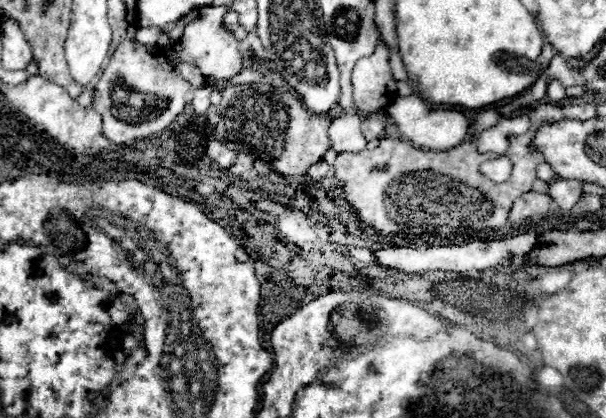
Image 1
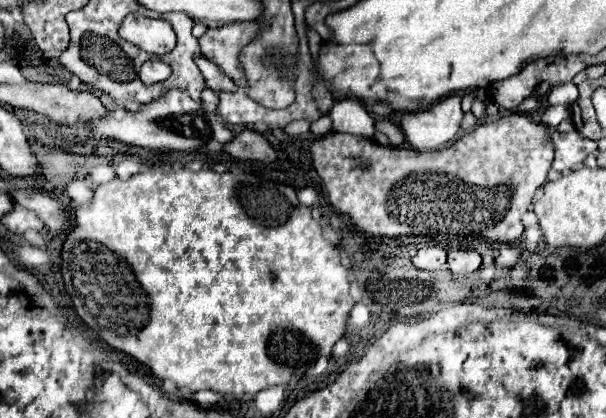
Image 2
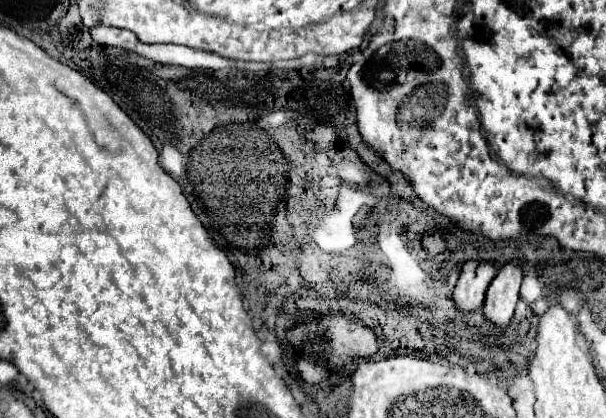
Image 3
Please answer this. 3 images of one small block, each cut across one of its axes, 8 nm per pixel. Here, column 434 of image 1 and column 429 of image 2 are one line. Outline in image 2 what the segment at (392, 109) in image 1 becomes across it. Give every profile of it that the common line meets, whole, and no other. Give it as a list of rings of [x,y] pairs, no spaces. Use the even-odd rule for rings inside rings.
[[[460,96],[446,98],[428,112],[410,112],[402,116],[402,132],[418,152],[438,150],[450,142],[460,130]]]

